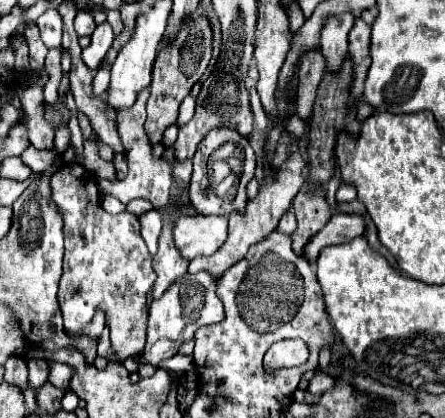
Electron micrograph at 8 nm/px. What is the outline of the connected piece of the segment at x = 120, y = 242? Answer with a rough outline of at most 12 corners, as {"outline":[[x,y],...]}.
{"outline":[[78,163],[52,175],[68,333],[106,313],[118,361],[146,343],[156,281],[138,217],[100,207]]}

